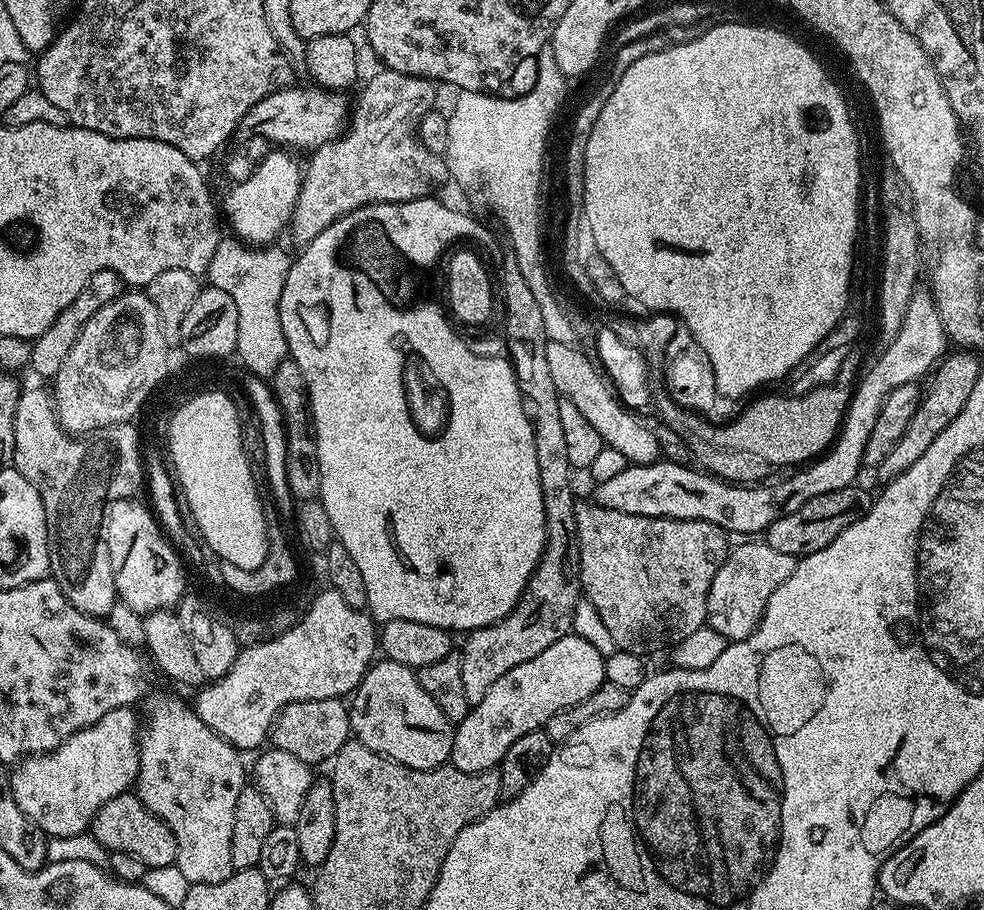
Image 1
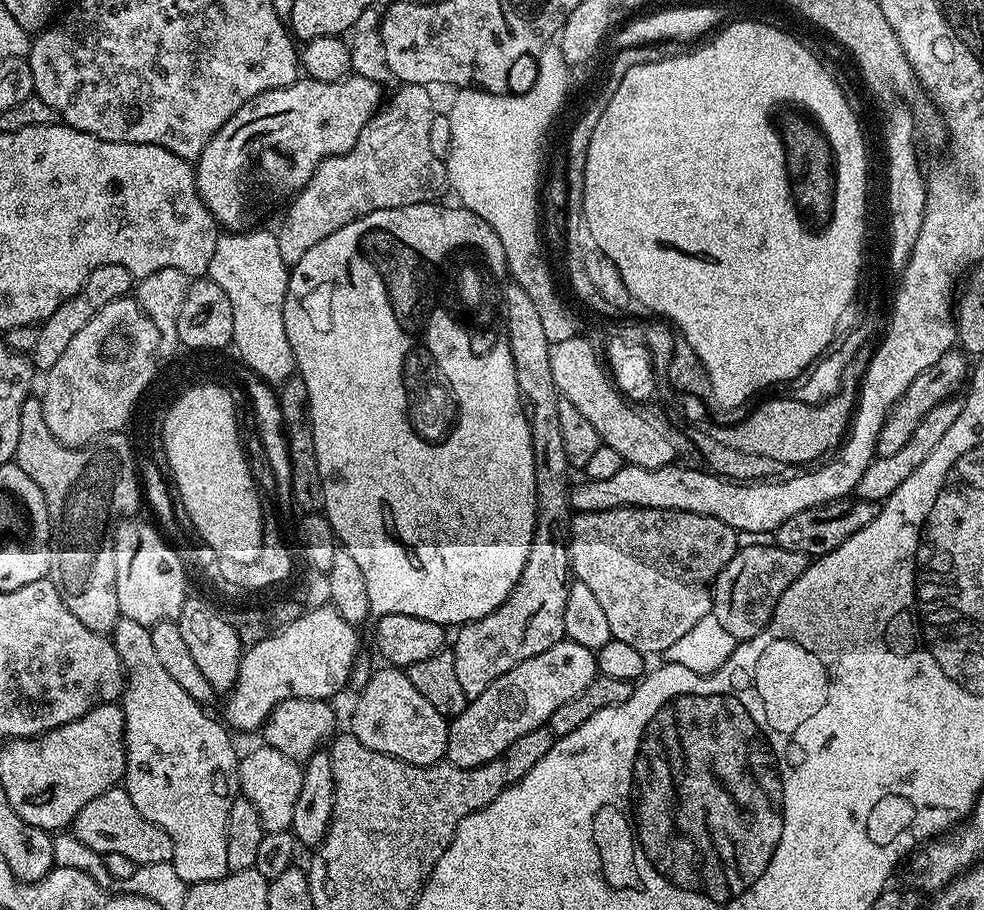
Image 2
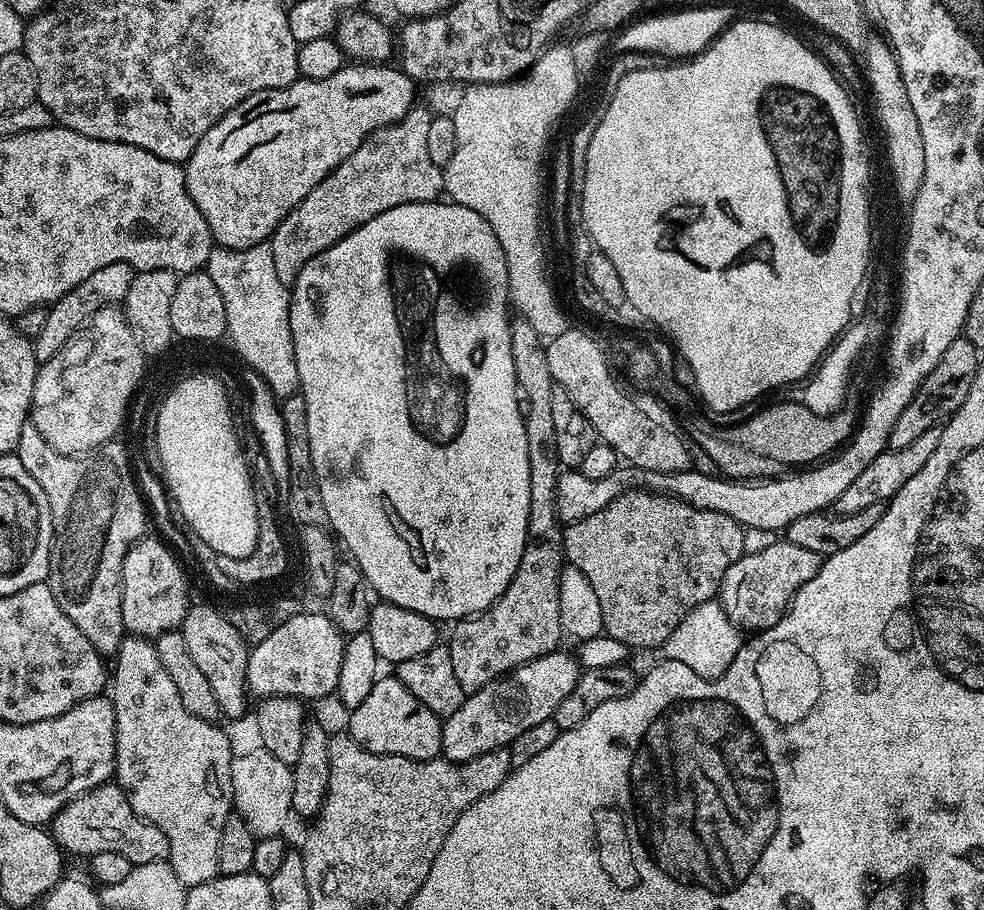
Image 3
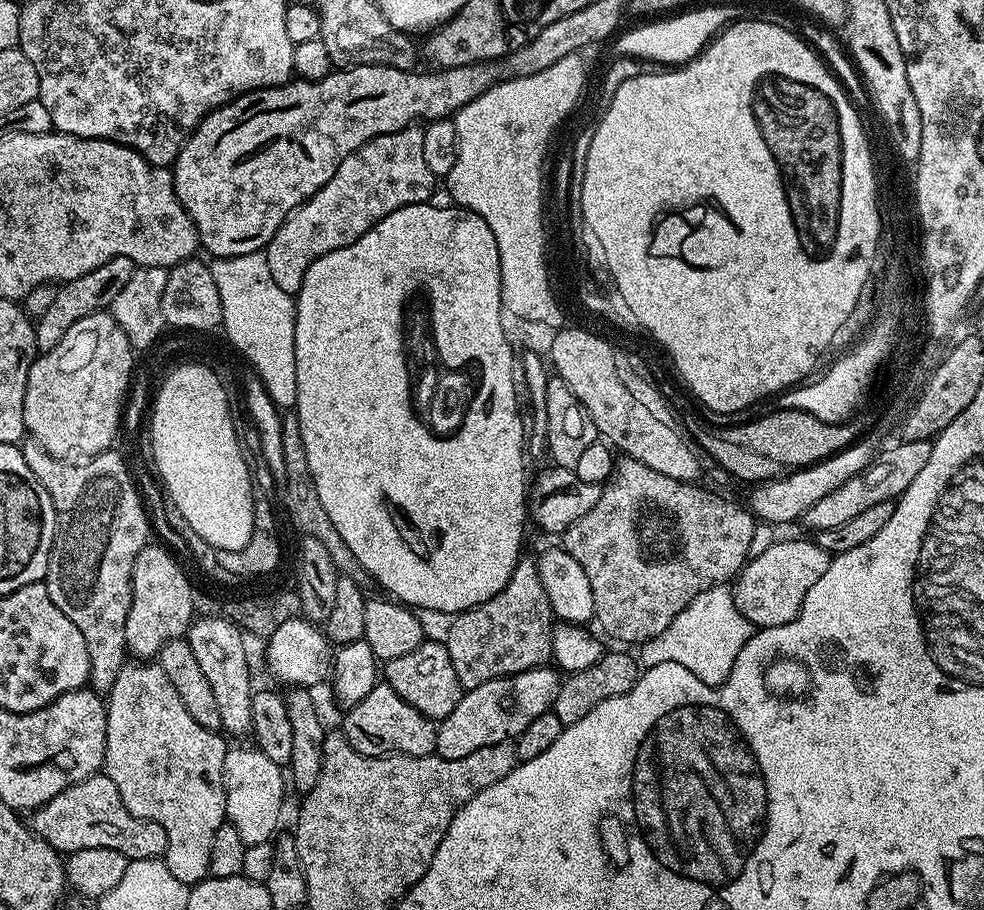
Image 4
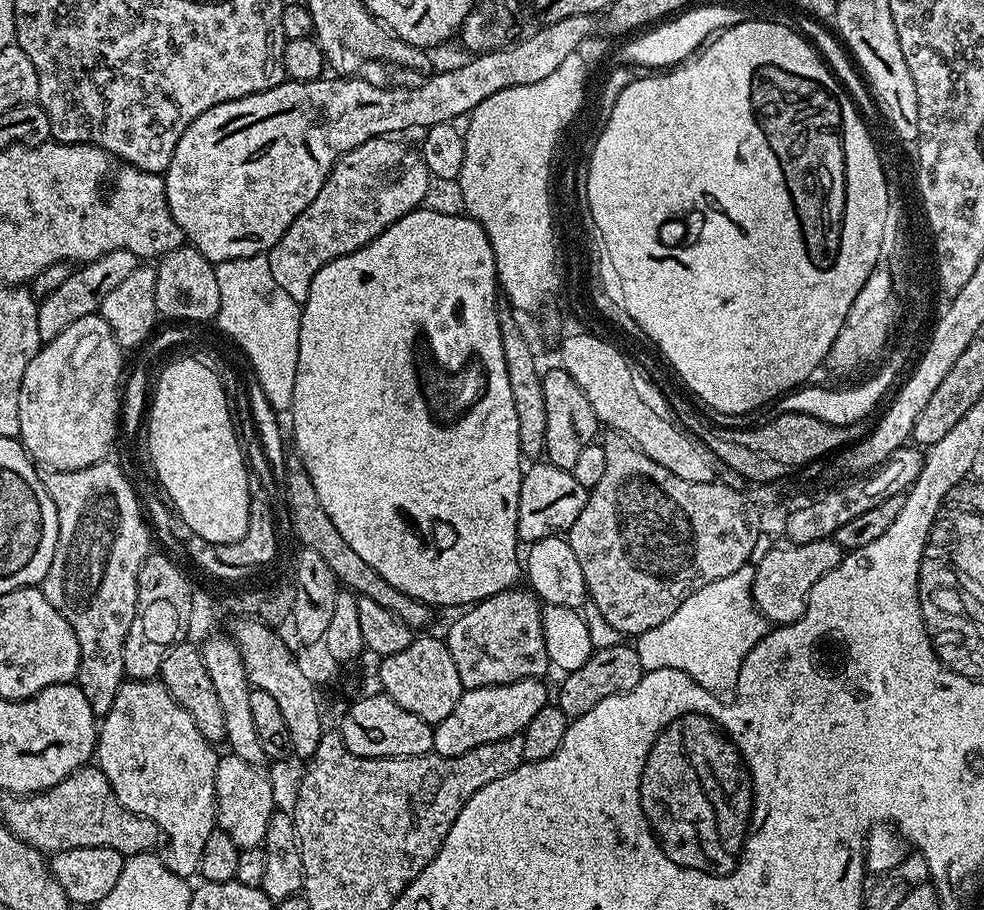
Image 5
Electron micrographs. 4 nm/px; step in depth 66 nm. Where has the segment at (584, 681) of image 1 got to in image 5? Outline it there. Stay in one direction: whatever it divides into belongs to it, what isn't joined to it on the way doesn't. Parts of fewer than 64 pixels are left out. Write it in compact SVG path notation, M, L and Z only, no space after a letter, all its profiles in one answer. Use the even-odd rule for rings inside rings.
M537 678L467 689L458 698L458 706L433 727L432 752L438 756L457 756L466 754L466 750L474 750L474 746L486 746L486 742L520 736L530 720L550 704L544 683L543 679Z

